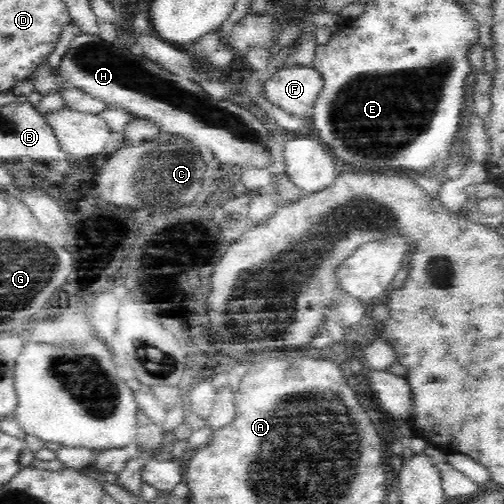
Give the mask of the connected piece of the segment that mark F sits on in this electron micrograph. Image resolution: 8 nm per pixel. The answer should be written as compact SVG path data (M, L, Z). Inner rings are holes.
M292 64L275 73L265 84L264 97L290 116L309 122L308 114L322 89L323 78L316 69Z

